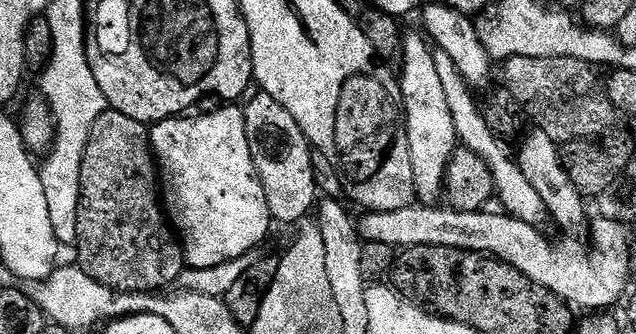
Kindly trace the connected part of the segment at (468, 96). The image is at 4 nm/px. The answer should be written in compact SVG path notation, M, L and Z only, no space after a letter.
M435 50L435 63L441 88L445 91L445 100L449 103L449 112L453 115L453 128L457 128L460 143L466 149L477 152L477 156L481 156L481 160L485 160L485 164L490 168L498 201L503 201L502 209L512 218L519 218L523 222L543 224L544 221L546 223L549 215L541 196L537 196L529 180L525 180L512 151L511 154L507 151L508 143L487 127L487 121L483 119L481 102L475 99L477 94L471 83L465 80L465 76L461 76L461 72L457 72L457 64L453 64L453 60L449 60L449 56L445 56L443 50Z

